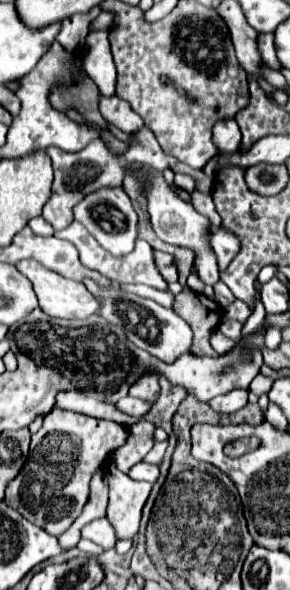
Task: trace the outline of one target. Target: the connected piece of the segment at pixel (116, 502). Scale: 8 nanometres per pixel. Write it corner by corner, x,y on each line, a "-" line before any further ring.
114,456
106,462
104,474
108,478
109,500
106,518
116,530
118,540
132,540
138,532
142,506
150,494
152,484
132,480
116,468

